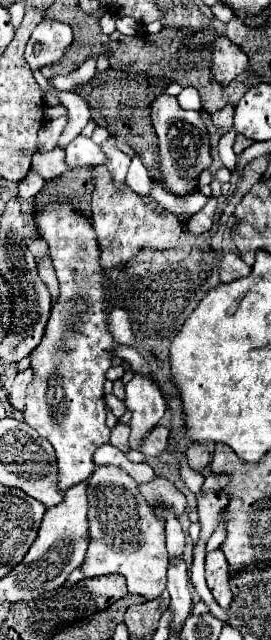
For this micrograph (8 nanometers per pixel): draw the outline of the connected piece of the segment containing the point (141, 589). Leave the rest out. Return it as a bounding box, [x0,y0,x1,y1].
[81,466,167,600]

